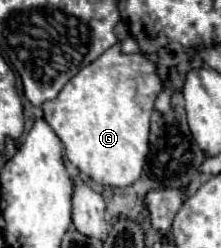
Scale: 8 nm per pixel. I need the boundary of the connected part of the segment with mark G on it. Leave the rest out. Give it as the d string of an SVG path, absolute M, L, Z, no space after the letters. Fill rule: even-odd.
M120 43L112 45L104 55L92 61L88 67L80 69L56 99L42 103L42 113L48 125L64 143L66 159L86 173L94 183L108 187L128 187L132 185L146 163L148 155L148 125L154 111L154 101L162 93L162 79L158 67L144 55L126 55L120 51Z

